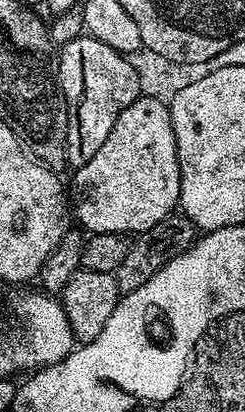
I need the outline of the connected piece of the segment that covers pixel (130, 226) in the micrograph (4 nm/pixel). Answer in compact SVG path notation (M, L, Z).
M138 97L134 100L134 104L130 104L130 108L126 108L126 112L122 112L118 116L118 120L114 120L114 128L110 128L110 136L106 136L106 141L102 144L102 148L98 148L98 152L94 152L94 156L90 156L90 160L86 160L86 164L75 167L72 178L72 186L70 182L70 202L74 207L74 218L85 226L85 231L93 234L123 234L125 236L137 236L144 230L153 228L167 216L171 215L177 209L180 200L180 169L178 168L178 152L176 151L176 141L174 140L174 124L172 123L172 111L169 103L159 102L156 99L147 97Z

